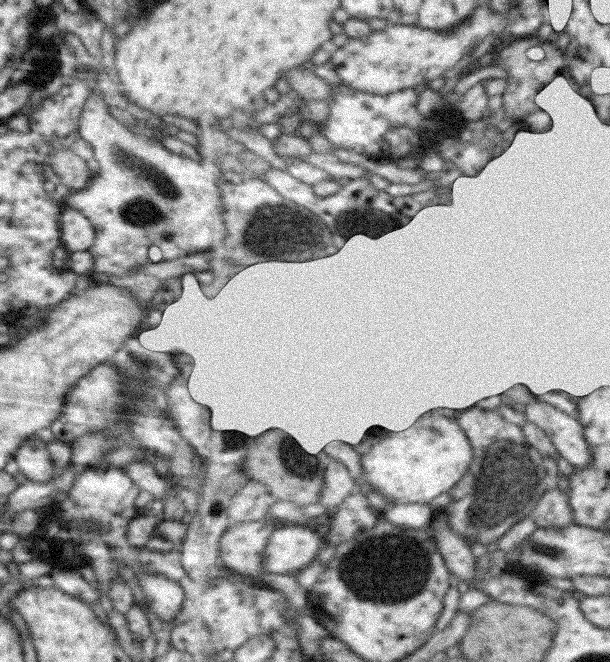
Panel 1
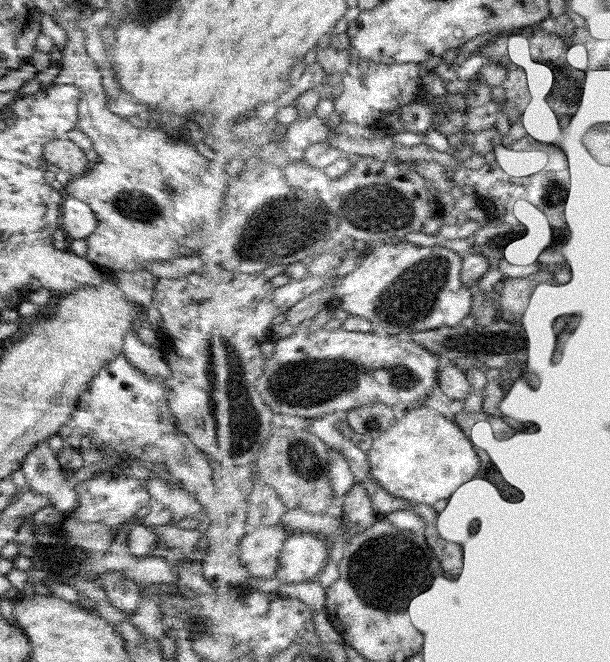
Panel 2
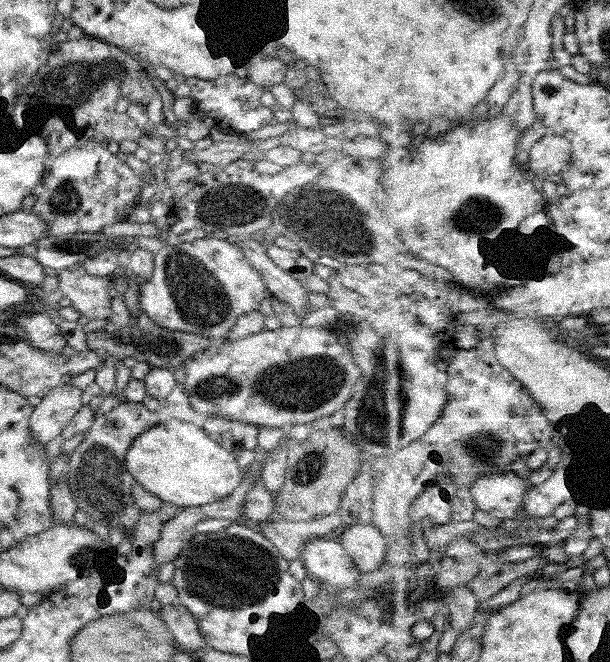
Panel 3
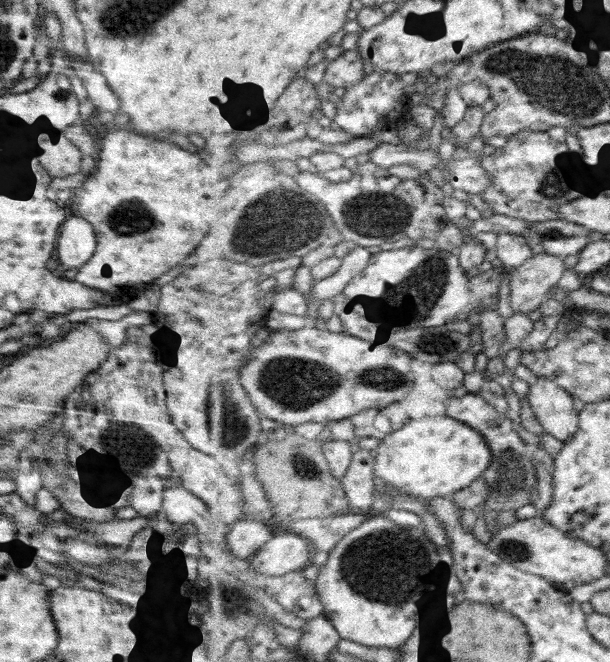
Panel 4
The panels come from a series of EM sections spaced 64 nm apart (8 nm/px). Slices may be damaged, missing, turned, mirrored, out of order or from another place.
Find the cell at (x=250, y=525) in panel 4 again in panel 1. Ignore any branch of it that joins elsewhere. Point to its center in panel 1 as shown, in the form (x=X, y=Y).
(x=240, y=546)

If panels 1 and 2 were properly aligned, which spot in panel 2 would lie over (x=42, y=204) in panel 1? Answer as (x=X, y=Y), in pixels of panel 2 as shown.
(x=40, y=189)

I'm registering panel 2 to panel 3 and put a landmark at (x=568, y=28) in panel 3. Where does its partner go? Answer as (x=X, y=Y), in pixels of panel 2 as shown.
(x=45, y=47)

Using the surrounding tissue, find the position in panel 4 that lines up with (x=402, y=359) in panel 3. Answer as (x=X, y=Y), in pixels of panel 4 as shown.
(x=205, y=365)

